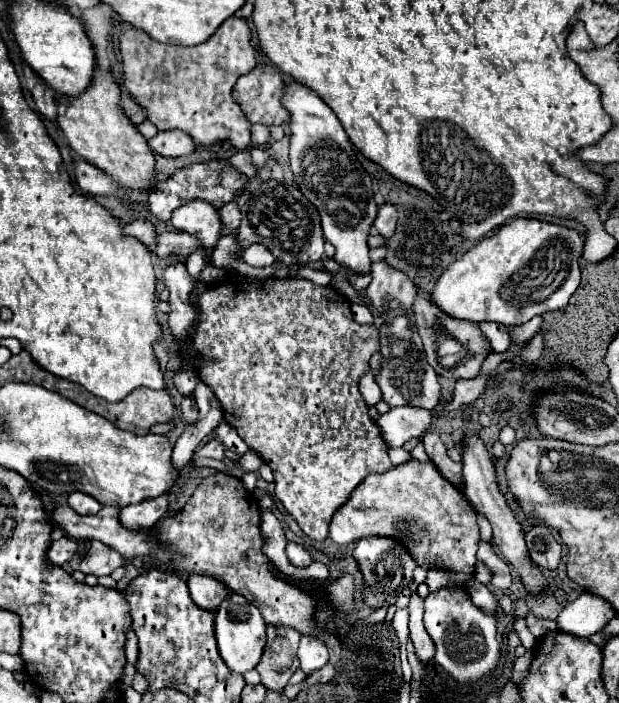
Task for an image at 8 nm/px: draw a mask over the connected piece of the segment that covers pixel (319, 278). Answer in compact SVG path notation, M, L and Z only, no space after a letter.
M302 266L296 278L304 278L311 280L314 284L328 286L332 280L332 273Z

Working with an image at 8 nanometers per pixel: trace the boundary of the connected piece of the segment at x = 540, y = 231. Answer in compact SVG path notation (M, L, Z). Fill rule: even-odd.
M514 219L500 227L496 235L476 243L462 259L454 261L440 275L430 301L460 321L522 325L534 315L568 305L570 295L580 285L578 259L582 247L584 237L574 229L536 219Z

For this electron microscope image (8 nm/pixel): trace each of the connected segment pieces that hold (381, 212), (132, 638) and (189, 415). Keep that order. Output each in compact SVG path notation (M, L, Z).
M384 203L378 207L378 213L376 213L376 219L374 219L374 227L378 229L378 233L382 237L390 237L394 235L394 227L396 227L396 207L392 203Z
M132 629L126 635L126 647L124 647L124 651L126 651L128 663L136 665L136 661L138 661L138 637L136 637L136 633Z
M184 397L180 405L182 405L182 419L184 419L186 423L194 423L194 421L196 421L196 417L198 417L198 407L196 407L194 399Z

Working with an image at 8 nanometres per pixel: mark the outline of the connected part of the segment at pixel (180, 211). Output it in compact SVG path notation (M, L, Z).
M192 201L178 207L170 219L176 231L194 235L204 249L206 261L212 261L212 251L222 235L222 221L218 211L206 201Z

